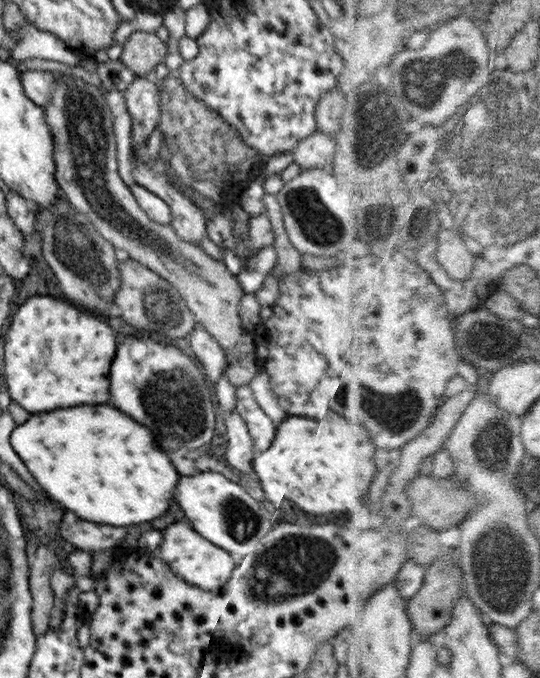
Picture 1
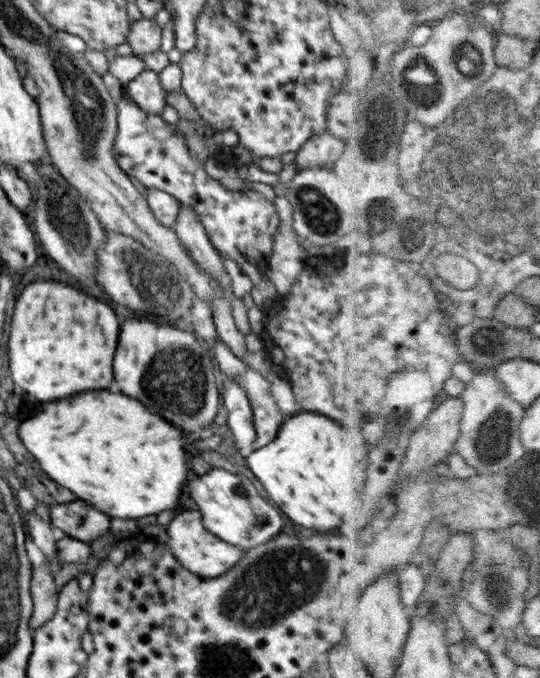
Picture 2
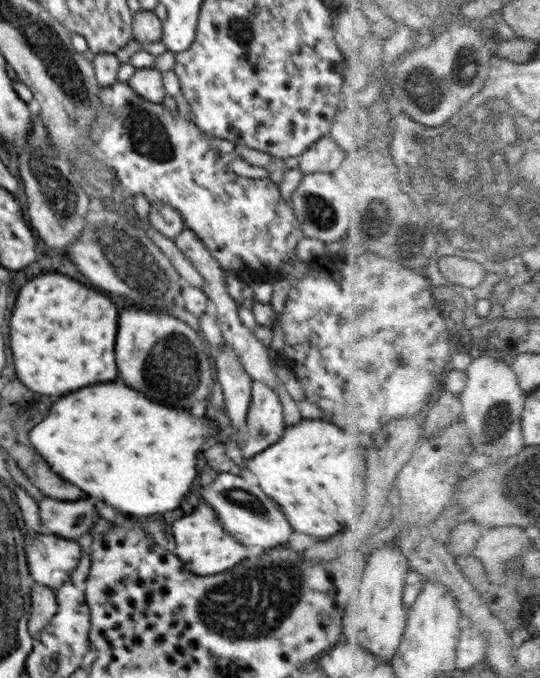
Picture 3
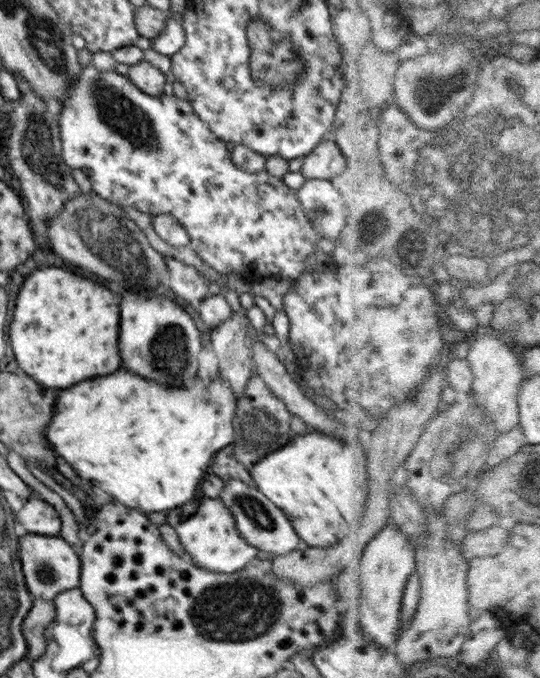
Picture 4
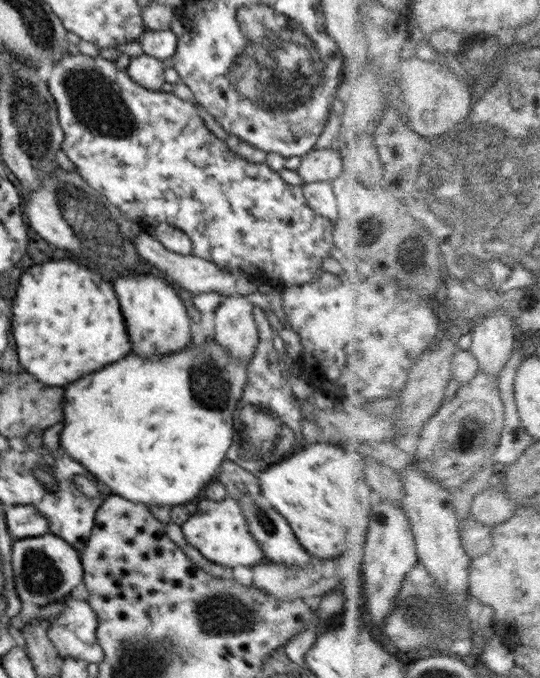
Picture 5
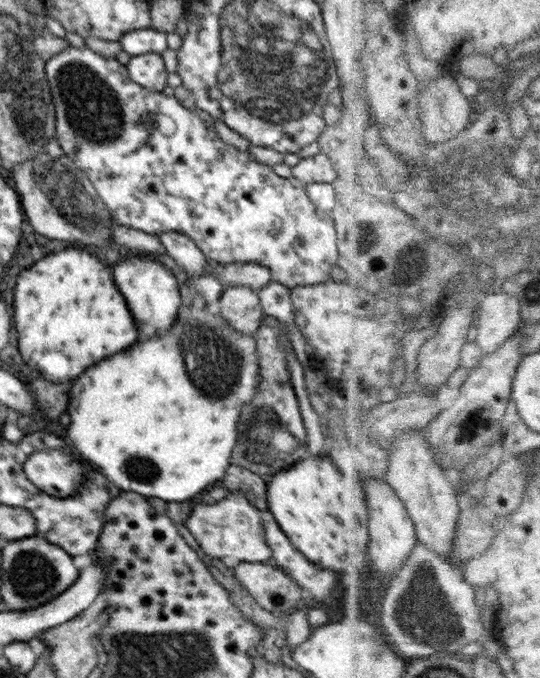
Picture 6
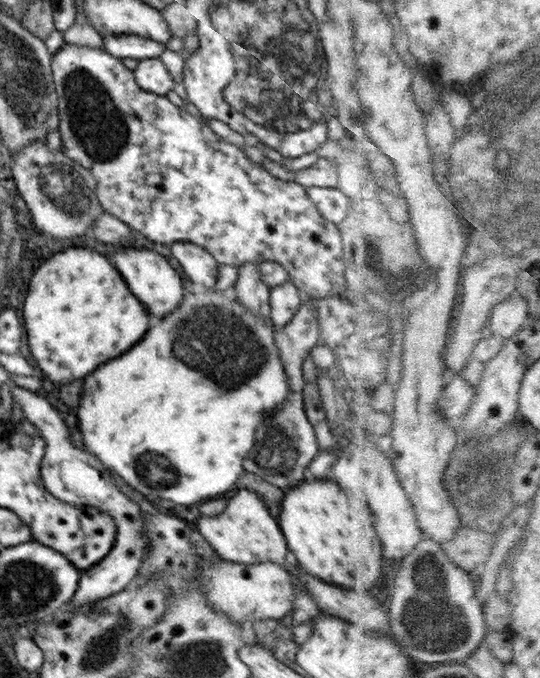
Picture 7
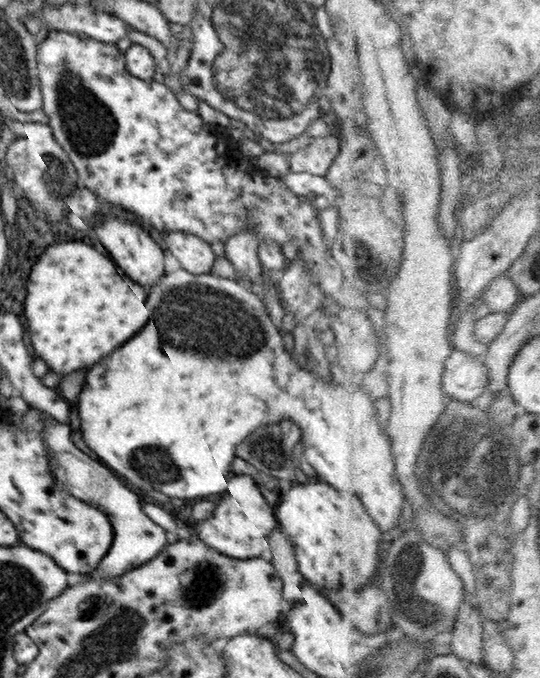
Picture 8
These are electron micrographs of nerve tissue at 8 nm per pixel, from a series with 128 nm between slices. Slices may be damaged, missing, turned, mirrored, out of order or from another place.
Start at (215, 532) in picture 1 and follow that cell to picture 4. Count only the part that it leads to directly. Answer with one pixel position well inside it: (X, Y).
(258, 520)

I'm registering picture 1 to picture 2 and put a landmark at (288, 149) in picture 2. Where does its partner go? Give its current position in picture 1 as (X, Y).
(285, 156)

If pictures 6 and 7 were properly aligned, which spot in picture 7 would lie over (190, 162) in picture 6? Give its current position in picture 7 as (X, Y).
(197, 168)

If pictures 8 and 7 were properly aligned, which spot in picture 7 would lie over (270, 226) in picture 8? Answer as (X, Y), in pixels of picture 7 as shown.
(281, 238)

